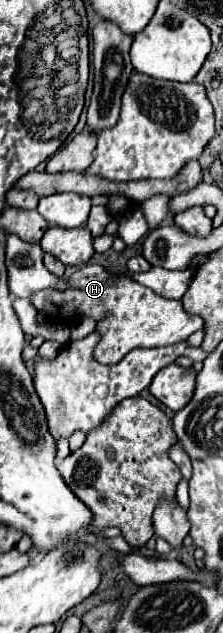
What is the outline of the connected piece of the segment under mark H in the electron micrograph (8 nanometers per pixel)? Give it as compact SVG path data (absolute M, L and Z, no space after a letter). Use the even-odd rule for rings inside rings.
M86 264L64 280L68 284L66 290L38 290L30 294L28 300L38 312L44 312L50 320L60 324L76 322L76 318L94 318L96 332L100 334L100 342L94 348L94 360L100 364L118 364L134 348L156 348L184 342L204 324L200 316L188 314L180 300L162 298L126 274L108 272L100 264Z

